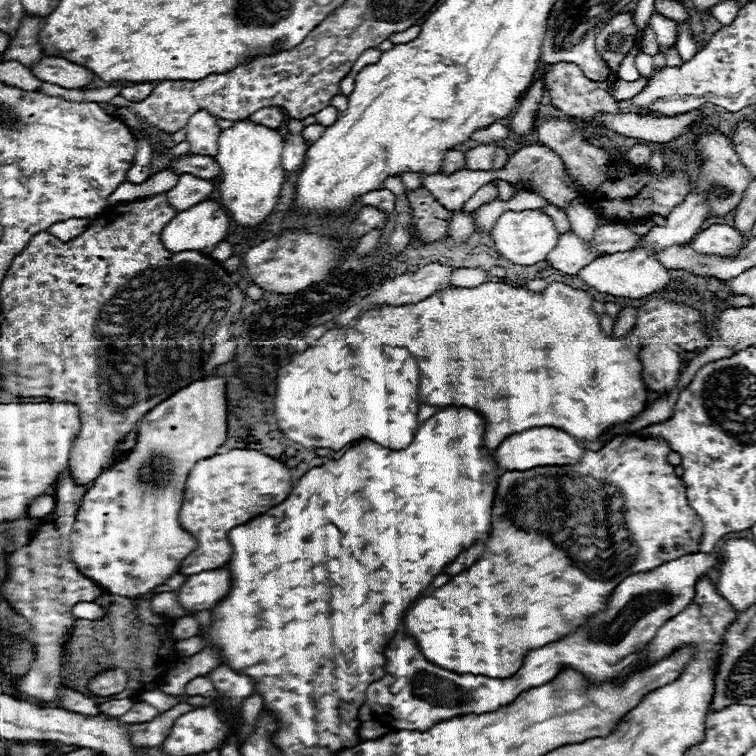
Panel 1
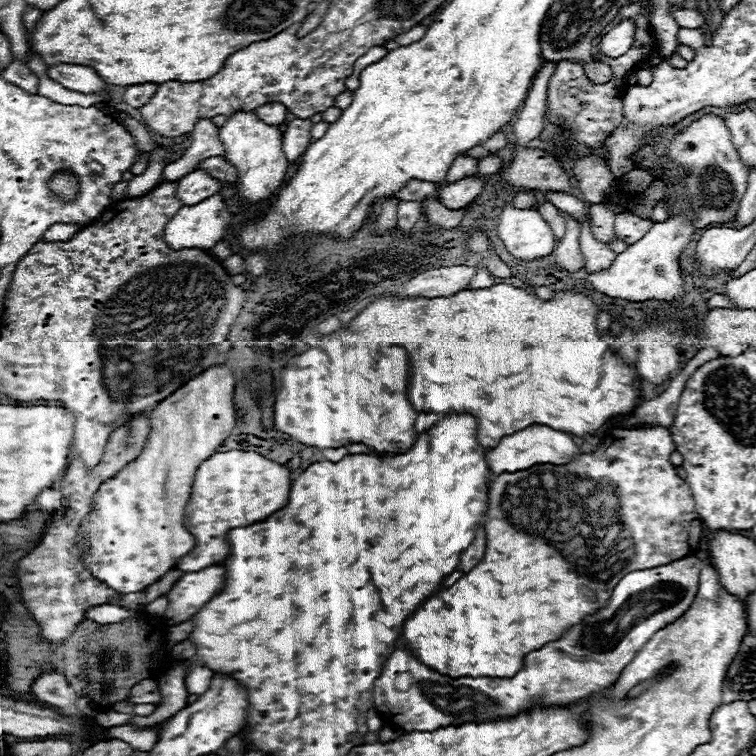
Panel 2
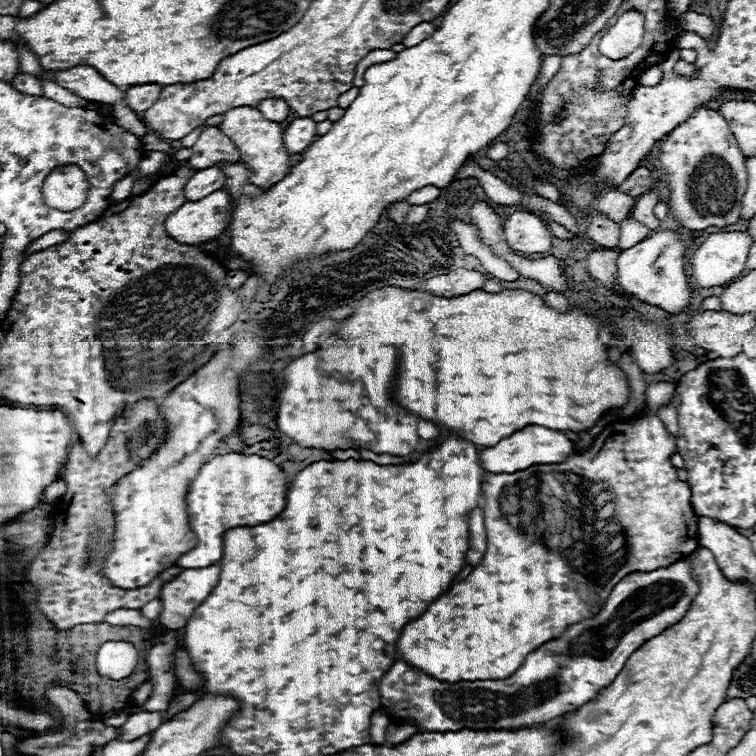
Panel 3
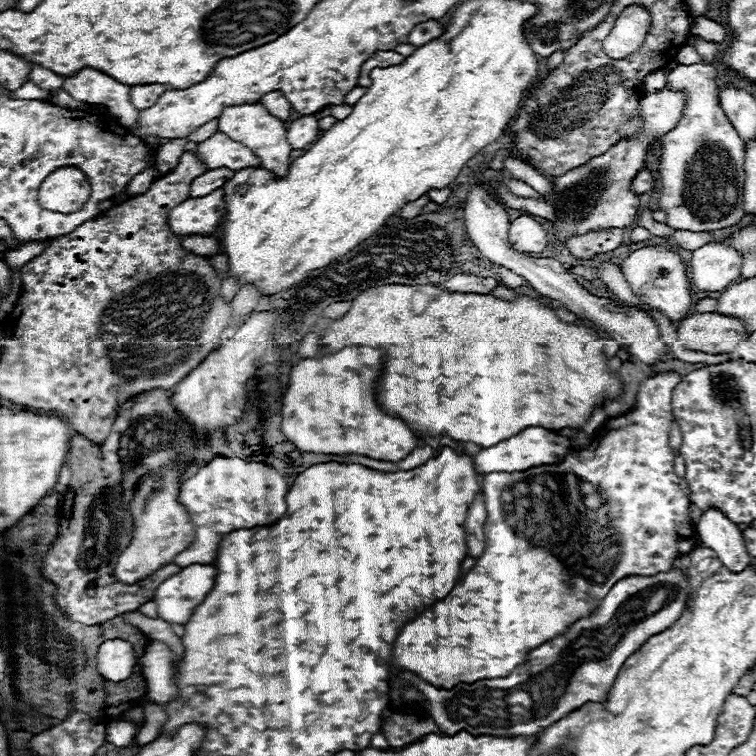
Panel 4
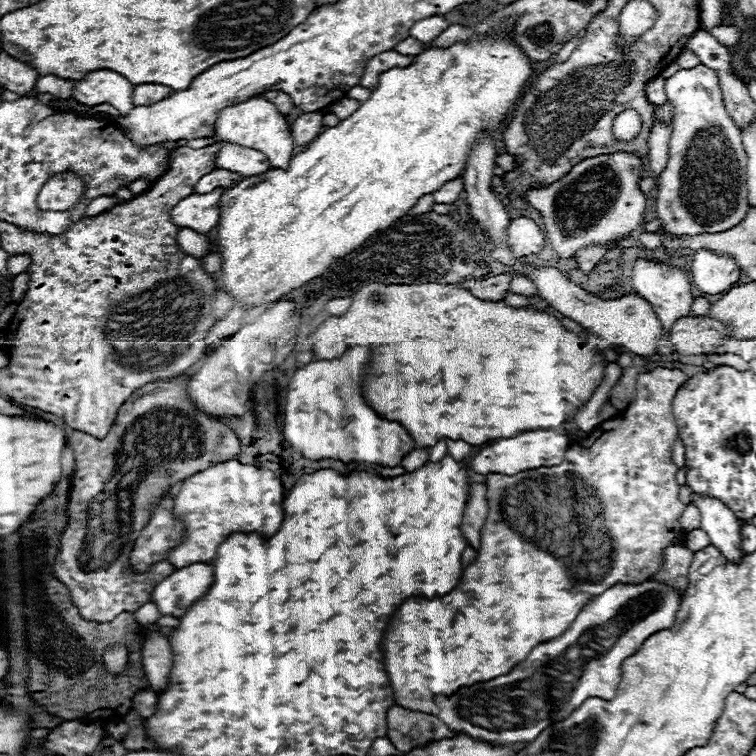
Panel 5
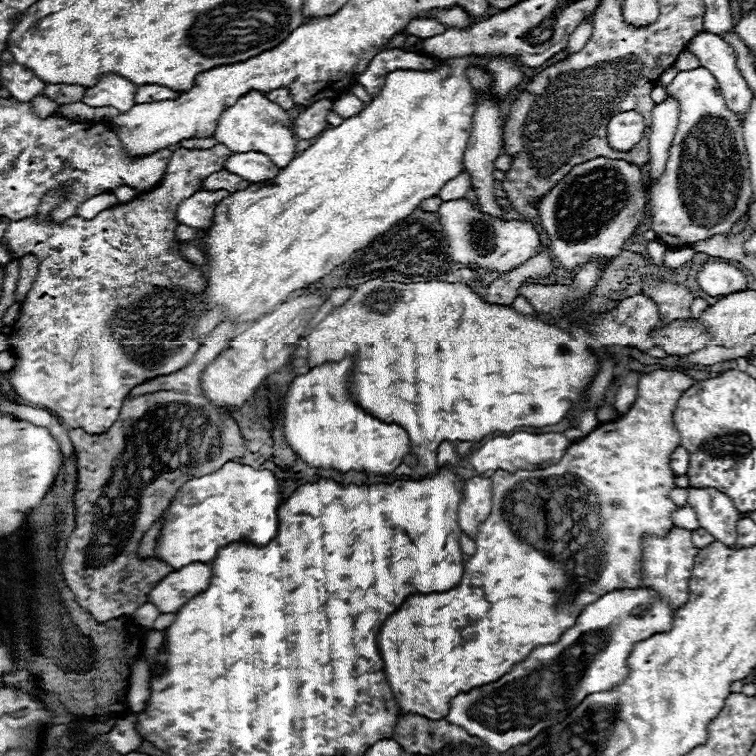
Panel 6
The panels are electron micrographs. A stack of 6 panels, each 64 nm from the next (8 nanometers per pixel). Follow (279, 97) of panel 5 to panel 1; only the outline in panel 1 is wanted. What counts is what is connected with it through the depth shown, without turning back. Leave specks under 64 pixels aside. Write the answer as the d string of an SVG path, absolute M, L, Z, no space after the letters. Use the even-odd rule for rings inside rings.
M278 106L260 108L260 110L256 110L256 112L250 116L250 120L252 120L252 122L258 122L258 124L262 124L262 126L266 126L266 128L276 130L276 128L280 128L282 122L284 122L284 112L282 112Z

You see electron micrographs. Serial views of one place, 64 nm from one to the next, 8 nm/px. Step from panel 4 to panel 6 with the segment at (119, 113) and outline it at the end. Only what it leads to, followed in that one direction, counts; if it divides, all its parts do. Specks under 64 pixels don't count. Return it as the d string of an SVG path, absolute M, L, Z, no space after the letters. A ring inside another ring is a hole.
M104 76L98 82L98 86L86 88L84 104L94 106L94 108L112 106L120 112L126 112L136 104L134 102L136 90L138 90L138 86L122 76Z

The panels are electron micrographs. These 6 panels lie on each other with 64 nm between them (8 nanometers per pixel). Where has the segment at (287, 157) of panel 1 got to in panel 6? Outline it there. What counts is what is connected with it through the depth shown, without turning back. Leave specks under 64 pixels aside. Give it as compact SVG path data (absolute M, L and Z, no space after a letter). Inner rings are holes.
M318 100L294 120L294 134L298 136L298 140L314 138L326 130L326 114L332 110L332 104L332 100Z

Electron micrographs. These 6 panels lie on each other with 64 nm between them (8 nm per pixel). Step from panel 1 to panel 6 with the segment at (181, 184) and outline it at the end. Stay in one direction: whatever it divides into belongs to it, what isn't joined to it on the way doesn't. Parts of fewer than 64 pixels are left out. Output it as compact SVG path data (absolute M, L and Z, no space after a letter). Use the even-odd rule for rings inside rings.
M220 170L210 174L210 178L206 178L204 182L204 190L228 190L228 192L238 192L238 190L246 190L250 186L248 180L240 178L234 172L228 170Z

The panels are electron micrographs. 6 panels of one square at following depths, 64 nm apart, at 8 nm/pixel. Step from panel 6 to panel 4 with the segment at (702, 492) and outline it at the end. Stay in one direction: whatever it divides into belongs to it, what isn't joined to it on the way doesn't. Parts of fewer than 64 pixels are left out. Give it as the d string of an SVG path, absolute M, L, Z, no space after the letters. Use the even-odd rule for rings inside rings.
M710 508L702 512L696 530L704 546L712 548L728 570L738 572L754 562L754 558L746 552L742 530L722 510Z

